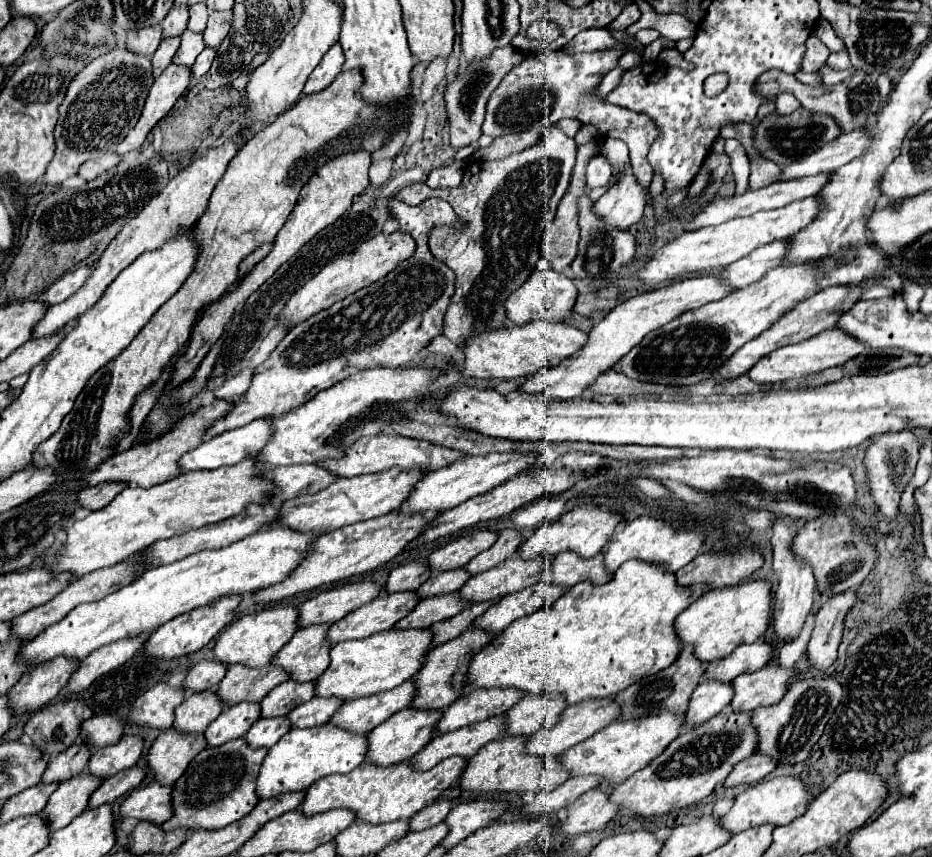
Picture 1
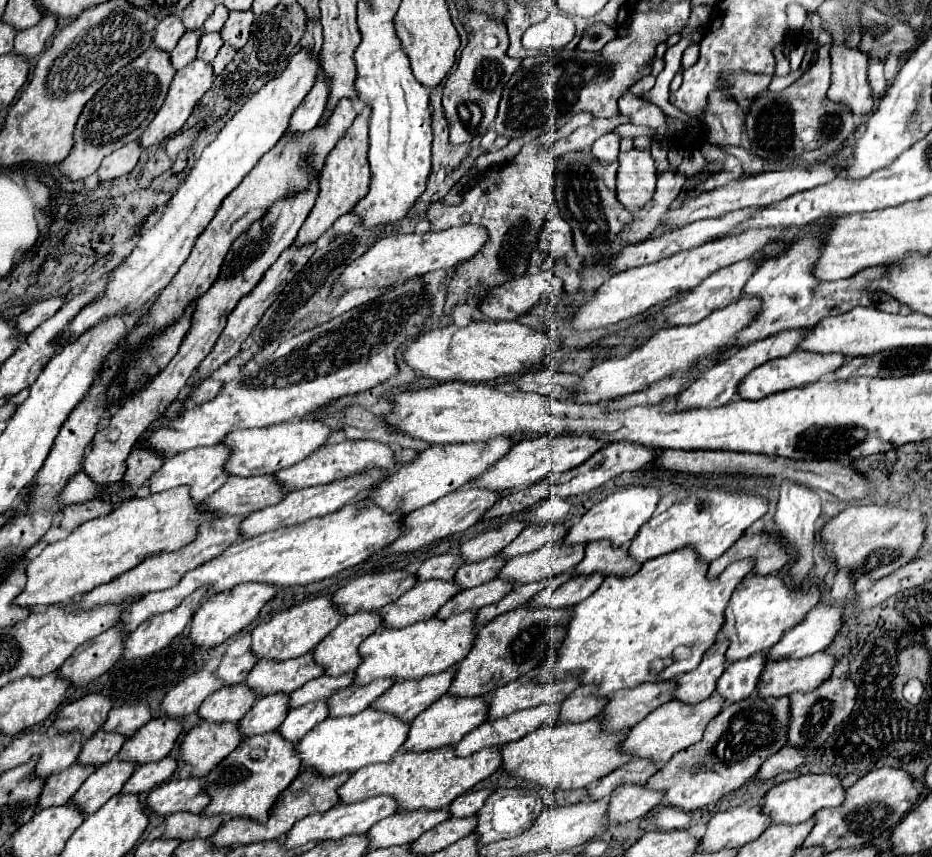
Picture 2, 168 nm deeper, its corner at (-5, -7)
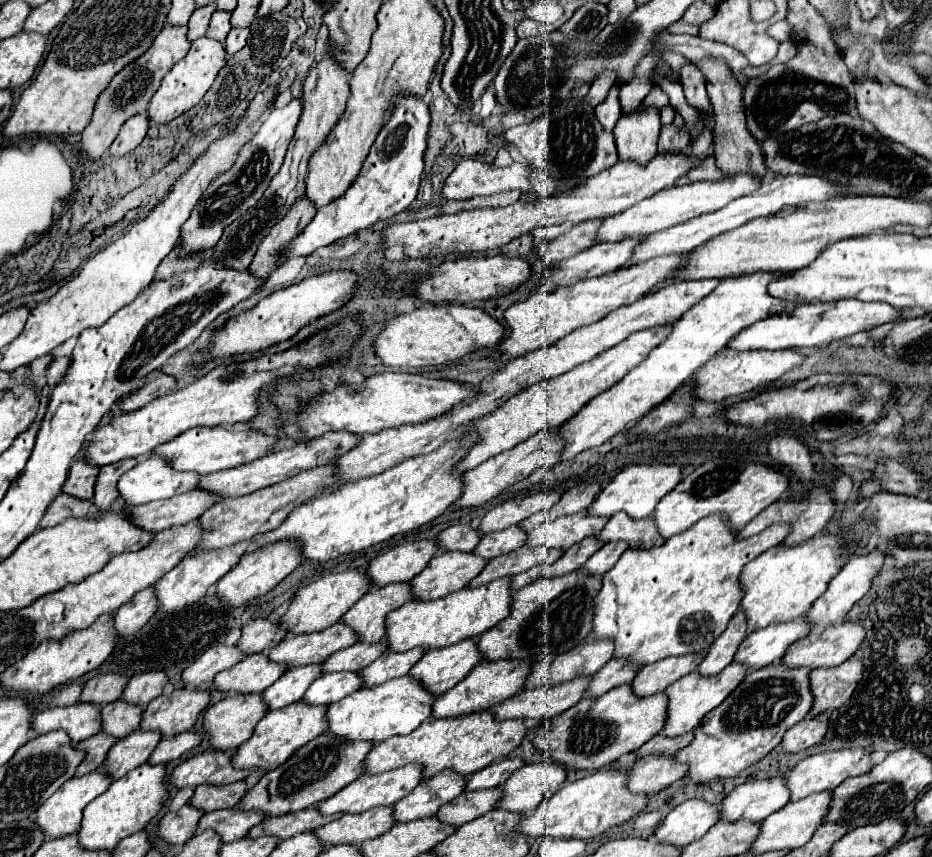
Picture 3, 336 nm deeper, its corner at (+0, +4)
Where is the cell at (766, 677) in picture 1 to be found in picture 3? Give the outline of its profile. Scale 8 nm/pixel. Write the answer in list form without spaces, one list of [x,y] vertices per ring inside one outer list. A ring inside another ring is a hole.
[[[856,623],[832,625],[832,629],[810,631],[804,639],[792,643],[784,657],[782,665],[788,669],[796,667],[834,667],[854,655],[864,639],[864,629]]]

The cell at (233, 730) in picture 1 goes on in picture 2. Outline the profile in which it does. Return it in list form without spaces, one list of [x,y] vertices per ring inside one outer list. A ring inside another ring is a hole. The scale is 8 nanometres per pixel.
[[[281,692],[281,696],[279,694],[263,696],[245,714],[245,718],[239,720],[241,732],[247,738],[249,736],[257,736],[257,734],[275,732],[279,728],[279,724],[287,718],[287,714],[289,714],[289,694],[283,694]]]

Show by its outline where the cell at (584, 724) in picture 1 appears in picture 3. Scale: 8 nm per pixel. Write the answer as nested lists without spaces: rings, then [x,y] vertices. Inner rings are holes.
[[[706,651],[690,653],[690,655],[682,655],[682,657],[666,657],[652,665],[644,665],[632,679],[630,687],[638,697],[662,693],[668,685],[672,685],[680,677],[692,673],[696,669],[696,665],[702,661],[704,653]]]

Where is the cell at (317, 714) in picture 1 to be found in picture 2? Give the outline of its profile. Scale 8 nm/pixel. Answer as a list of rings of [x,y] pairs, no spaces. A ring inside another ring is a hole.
[[[375,680],[365,686],[349,686],[329,698],[331,716],[351,716],[355,712],[365,710],[367,706],[377,700],[377,696],[383,696],[395,680]]]

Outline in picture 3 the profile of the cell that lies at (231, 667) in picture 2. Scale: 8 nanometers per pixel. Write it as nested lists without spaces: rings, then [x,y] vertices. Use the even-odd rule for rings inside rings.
[[[258,617],[242,627],[242,637],[238,639],[236,647],[244,655],[254,655],[254,653],[262,653],[264,649],[270,651],[282,639],[284,639],[284,629],[276,621],[268,617]]]

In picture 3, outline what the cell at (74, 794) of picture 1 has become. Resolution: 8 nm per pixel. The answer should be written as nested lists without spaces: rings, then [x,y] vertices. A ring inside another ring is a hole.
[[[140,729],[132,731],[124,739],[116,741],[116,745],[112,745],[108,757],[104,759],[104,767],[102,767],[104,773],[112,781],[124,777],[128,771],[140,767],[150,757],[150,753],[160,743],[160,739],[162,737],[156,731],[152,733],[144,733]]]

